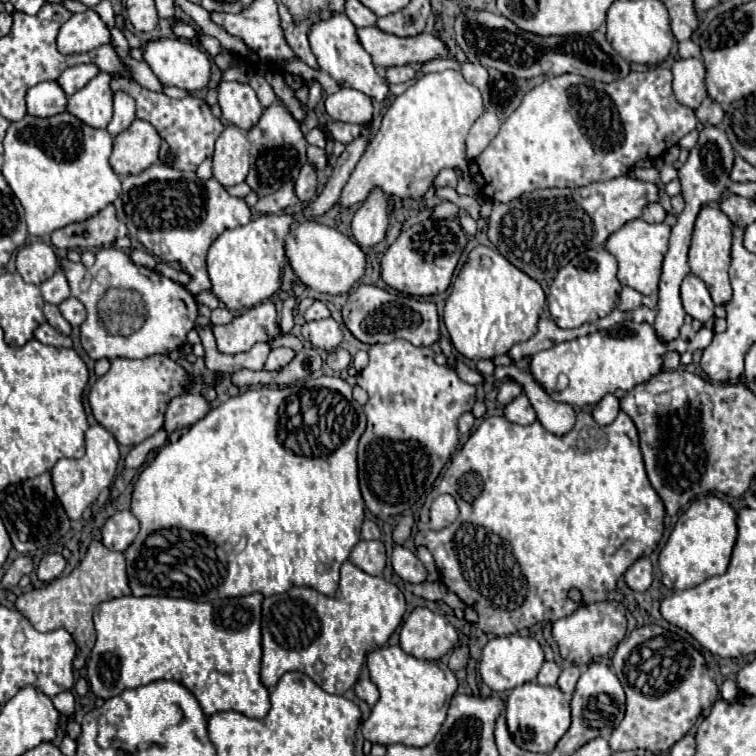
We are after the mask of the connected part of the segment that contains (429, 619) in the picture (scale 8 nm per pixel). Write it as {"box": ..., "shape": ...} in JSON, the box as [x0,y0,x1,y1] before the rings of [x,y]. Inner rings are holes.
{"box":[401,608,457,660],"shape":[[[415,608],[401,628],[401,648],[421,660],[439,660],[455,644],[457,630],[453,624],[429,608]]]}

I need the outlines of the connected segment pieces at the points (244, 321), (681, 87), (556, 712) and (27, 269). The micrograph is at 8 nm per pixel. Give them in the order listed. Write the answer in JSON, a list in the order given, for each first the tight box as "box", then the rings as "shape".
[{"box":[213,300,281,354],"shape":[[[265,300],[245,314],[233,318],[225,326],[213,328],[217,348],[223,354],[249,352],[257,342],[271,342],[281,330],[277,324],[277,308],[271,300]]]},{"box":[673,58,707,108],"shape":[[[697,58],[677,60],[673,64],[675,74],[675,98],[689,108],[699,108],[699,104],[707,98],[705,86],[705,64]]]},{"box":[507,682,571,754],"shape":[[[525,682],[513,688],[507,698],[507,726],[513,742],[519,748],[549,754],[571,726],[571,708],[563,692],[559,692],[559,686],[541,686],[537,682]]]},{"box":[17,242,59,284],"shape":[[[31,242],[27,246],[23,246],[17,252],[17,272],[21,274],[21,278],[25,282],[31,284],[43,284],[45,280],[49,280],[55,270],[59,268],[57,264],[57,256],[51,244],[45,242]]]}]

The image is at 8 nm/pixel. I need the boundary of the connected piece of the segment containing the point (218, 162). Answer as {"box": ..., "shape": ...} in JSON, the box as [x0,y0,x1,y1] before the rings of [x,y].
{"box":[213,126,249,188],"shape":[[[227,126],[215,144],[213,154],[213,178],[225,188],[237,186],[247,178],[249,172],[249,140],[245,134]]]}

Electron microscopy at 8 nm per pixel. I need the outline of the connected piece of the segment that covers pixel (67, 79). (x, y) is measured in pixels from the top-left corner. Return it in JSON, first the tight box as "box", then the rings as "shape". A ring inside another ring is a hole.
{"box":[57,64,99,96],"shape":[[[79,64],[79,66],[71,66],[67,68],[57,82],[61,84],[61,88],[65,90],[67,96],[73,96],[77,90],[81,90],[91,78],[95,78],[99,74],[99,68],[95,68],[95,64]]]}

